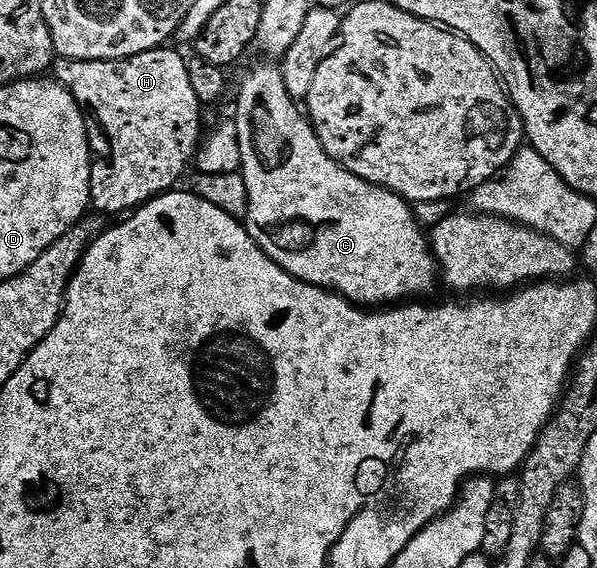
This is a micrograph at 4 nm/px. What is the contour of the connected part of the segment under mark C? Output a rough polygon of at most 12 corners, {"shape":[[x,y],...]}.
{"shape":[[282,67],[233,113],[246,230],[356,306],[434,290],[416,209],[325,151]]}

